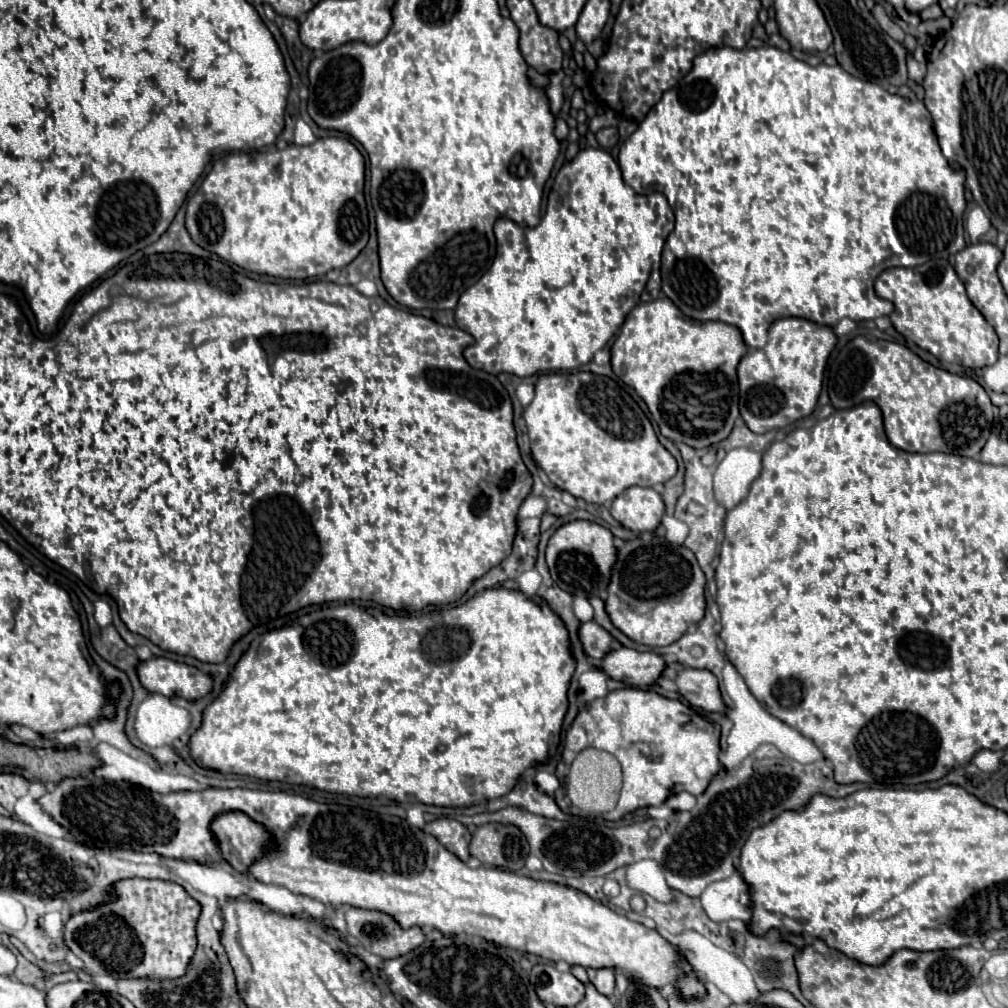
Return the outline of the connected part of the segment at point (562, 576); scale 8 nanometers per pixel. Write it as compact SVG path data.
M575 520L561 526L559 530L555 530L547 546L547 566L551 578L561 590L581 598L591 598L591 596L603 600L607 598L607 586L611 580L611 570L615 560L617 560L615 536L609 532L609 528L587 520Z

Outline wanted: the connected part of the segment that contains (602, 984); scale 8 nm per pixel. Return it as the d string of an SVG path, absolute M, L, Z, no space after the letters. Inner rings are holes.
M589 968L587 970L589 974L589 982L603 994L603 996L611 996L615 992L615 974L607 968L601 968L601 970L593 970Z

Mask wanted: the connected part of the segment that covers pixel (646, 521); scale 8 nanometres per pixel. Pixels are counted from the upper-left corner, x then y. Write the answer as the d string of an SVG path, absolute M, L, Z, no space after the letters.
M631 486L621 492L611 504L611 516L637 534L655 532L663 514L665 502L653 488Z

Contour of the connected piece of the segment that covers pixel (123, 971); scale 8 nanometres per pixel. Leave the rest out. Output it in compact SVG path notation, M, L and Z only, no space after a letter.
M121 880L115 884L115 898L107 904L101 904L93 912L73 914L65 926L65 942L69 950L79 956L85 964L85 970L91 974L109 974L115 978L179 978L185 974L189 960L193 958L197 938L195 924L201 906L179 886L161 880Z

